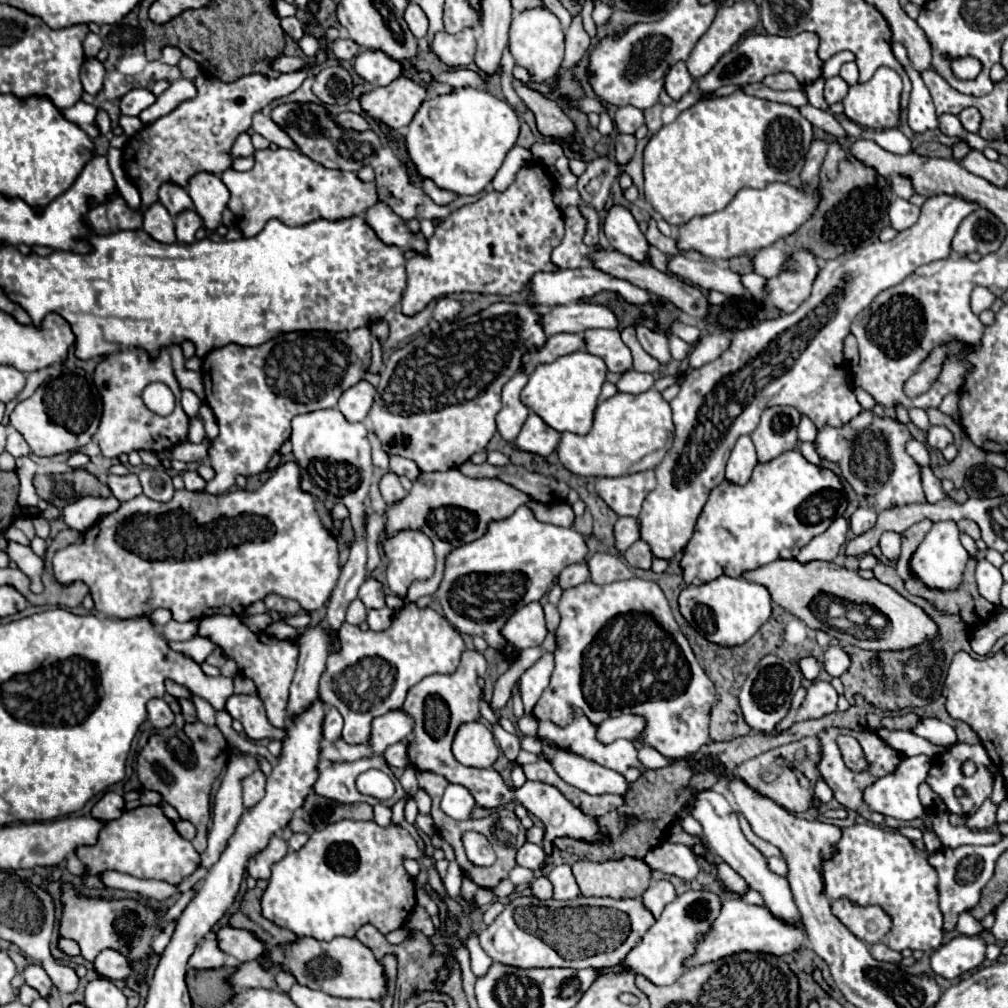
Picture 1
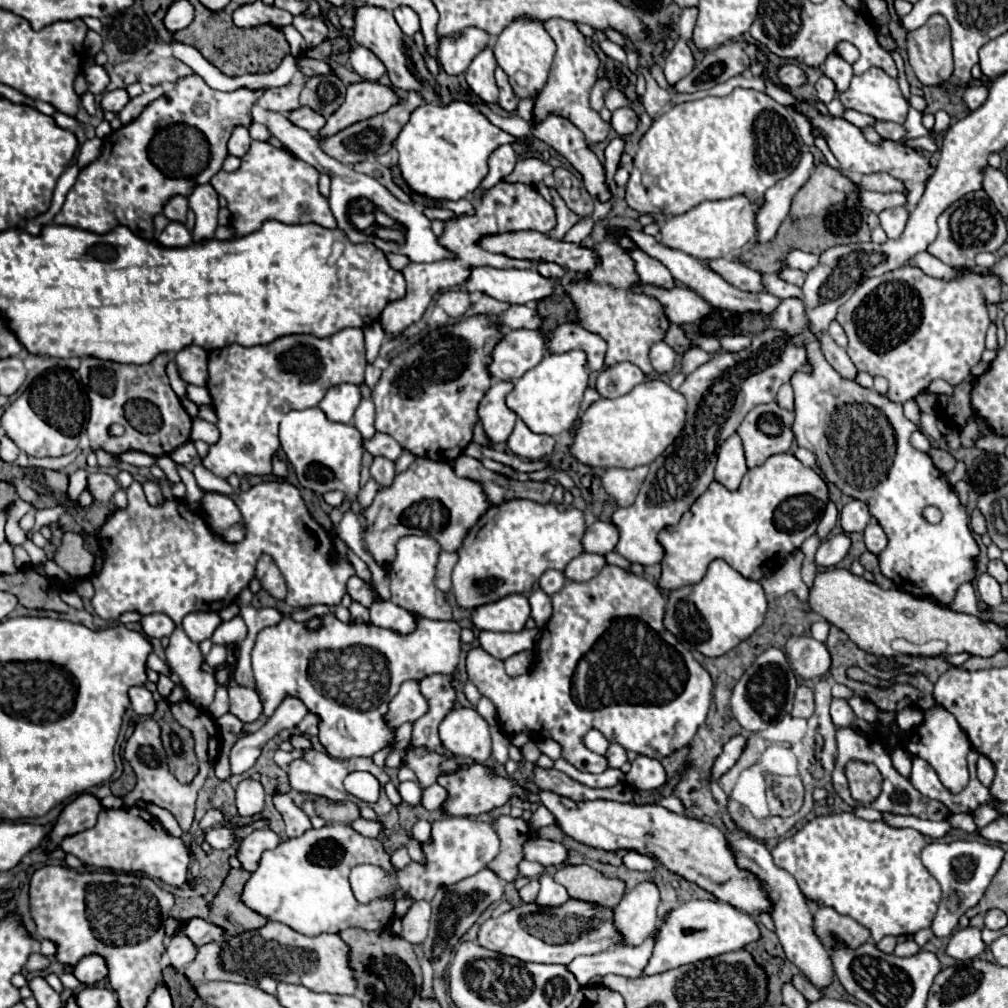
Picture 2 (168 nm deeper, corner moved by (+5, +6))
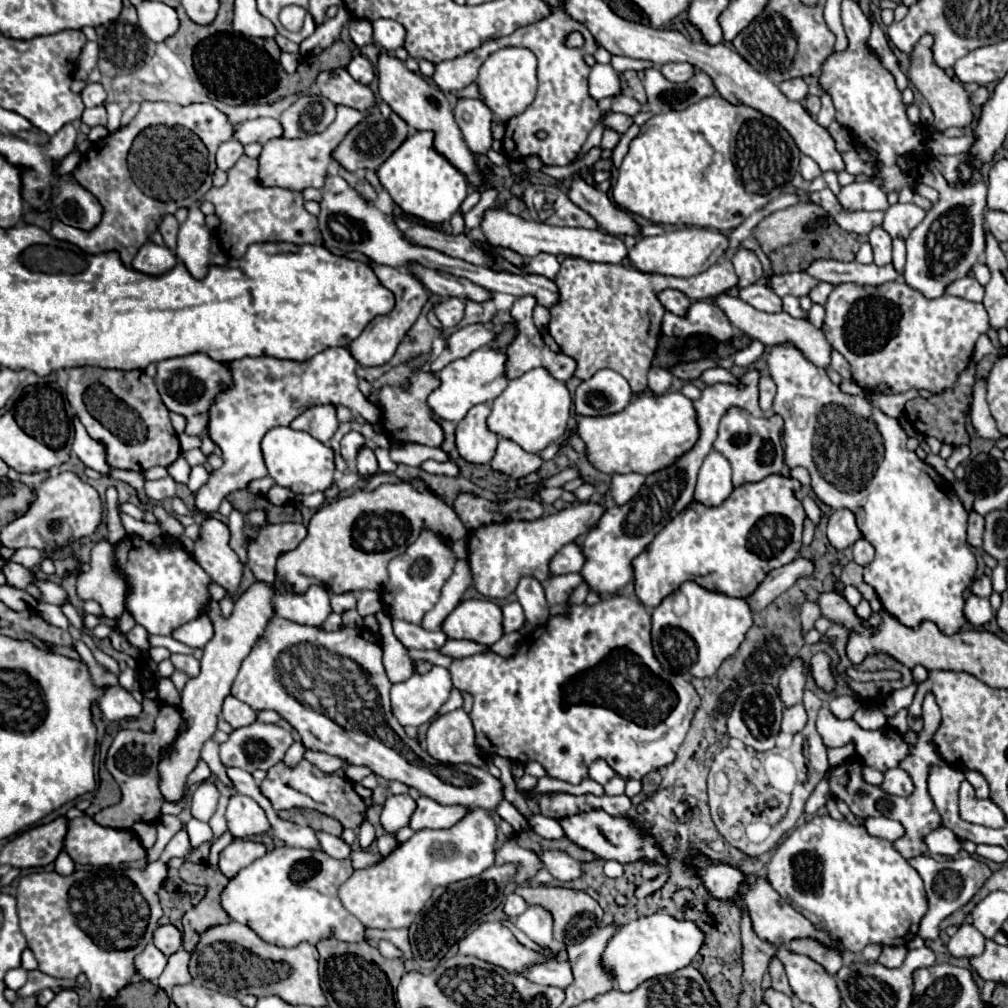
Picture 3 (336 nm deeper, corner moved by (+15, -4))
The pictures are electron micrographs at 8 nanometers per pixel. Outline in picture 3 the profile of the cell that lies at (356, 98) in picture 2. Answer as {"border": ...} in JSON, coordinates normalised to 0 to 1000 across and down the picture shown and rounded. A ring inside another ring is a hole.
{"border":[[[335,105],[333,119],[317,133],[310,133],[306,137],[298,139],[284,139],[284,137],[270,137],[262,143],[260,153],[256,157],[256,181],[260,185],[276,185],[284,188],[302,188],[306,185],[310,187],[319,187],[325,173],[327,165],[331,161],[329,149],[341,139],[341,135],[361,117],[355,109],[349,109],[345,105]]]}

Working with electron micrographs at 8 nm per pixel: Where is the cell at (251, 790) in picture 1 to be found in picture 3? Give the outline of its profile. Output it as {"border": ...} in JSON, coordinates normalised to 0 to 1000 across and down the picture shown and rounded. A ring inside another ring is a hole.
{"border":[[[232,788],[228,792],[224,813],[226,813],[226,823],[230,825],[232,831],[256,829],[268,823],[264,806],[250,792],[240,788]]]}

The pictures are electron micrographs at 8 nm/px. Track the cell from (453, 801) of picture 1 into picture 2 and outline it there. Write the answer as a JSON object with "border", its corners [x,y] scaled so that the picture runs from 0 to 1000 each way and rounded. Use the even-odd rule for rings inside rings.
{"border":[[[435,776],[425,780],[421,786],[419,786],[419,800],[423,804],[435,804],[440,800],[440,796],[444,794],[444,784],[438,782]]]}

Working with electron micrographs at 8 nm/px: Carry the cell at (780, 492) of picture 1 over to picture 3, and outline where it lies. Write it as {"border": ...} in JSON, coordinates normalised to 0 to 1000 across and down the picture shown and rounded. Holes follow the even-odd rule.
{"border":[[[766,470],[754,478],[728,484],[724,494],[712,504],[685,498],[651,530],[643,544],[627,556],[629,589],[633,597],[651,603],[659,591],[667,589],[681,575],[688,575],[700,585],[726,593],[746,589],[764,565],[792,554],[796,544],[796,518],[800,510],[794,496],[788,494],[788,484],[794,484],[792,476]],[[752,518],[754,548],[766,548],[762,552],[754,552],[742,544],[744,526]]]}

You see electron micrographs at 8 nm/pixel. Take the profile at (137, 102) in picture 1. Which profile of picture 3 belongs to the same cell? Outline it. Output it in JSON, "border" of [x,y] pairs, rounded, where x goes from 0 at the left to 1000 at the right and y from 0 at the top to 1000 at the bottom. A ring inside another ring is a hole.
{"border":[[[103,105],[83,107],[79,119],[81,119],[83,123],[87,123],[87,125],[105,125],[105,107],[103,107]]]}

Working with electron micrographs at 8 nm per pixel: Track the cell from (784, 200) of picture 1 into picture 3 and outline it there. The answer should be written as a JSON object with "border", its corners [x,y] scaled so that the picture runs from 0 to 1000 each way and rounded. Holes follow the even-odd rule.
{"border":[[[675,226],[675,228],[655,232],[655,234],[633,236],[631,244],[623,248],[623,258],[627,260],[627,264],[631,264],[631,268],[641,270],[641,272],[685,276],[708,264],[720,246],[722,246],[722,236],[710,228]]]}

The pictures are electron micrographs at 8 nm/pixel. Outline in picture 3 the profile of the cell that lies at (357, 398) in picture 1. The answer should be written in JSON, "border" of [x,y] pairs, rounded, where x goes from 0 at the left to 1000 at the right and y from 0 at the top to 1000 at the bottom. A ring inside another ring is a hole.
{"border":[[[312,403],[310,407],[304,407],[296,415],[292,415],[288,419],[288,425],[306,429],[308,433],[312,433],[319,440],[323,440],[335,425],[335,415],[331,409],[331,403]]]}

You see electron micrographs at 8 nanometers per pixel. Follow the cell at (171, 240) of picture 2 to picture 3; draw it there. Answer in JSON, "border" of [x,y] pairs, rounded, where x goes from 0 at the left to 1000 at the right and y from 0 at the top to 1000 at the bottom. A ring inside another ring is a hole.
{"border":[[[145,240],[133,260],[131,260],[131,266],[141,270],[141,272],[147,272],[147,274],[159,274],[167,268],[171,268],[171,264],[175,264],[175,254],[169,246],[165,244],[155,244],[153,240]]]}

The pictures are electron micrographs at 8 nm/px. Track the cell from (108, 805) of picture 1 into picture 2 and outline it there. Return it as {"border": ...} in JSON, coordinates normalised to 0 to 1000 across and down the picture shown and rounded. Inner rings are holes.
{"border":[[[79,788],[73,796],[69,796],[62,804],[62,808],[54,817],[54,825],[50,825],[50,831],[54,835],[60,835],[62,831],[71,829],[73,825],[91,821],[99,806],[101,806],[99,792],[95,792],[93,788]]]}

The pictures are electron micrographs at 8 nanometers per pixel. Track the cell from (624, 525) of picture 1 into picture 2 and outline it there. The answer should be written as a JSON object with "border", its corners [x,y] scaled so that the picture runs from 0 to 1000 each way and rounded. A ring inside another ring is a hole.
{"border":[[[593,516],[581,524],[577,540],[579,540],[581,548],[603,550],[605,546],[611,544],[613,534],[615,534],[615,528],[605,516]]]}

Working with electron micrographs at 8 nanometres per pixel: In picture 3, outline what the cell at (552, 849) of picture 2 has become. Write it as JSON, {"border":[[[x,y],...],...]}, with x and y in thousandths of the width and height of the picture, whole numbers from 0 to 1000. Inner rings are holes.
{"border":[[[542,843],[538,845],[538,855],[544,861],[544,865],[554,871],[556,875],[565,875],[571,873],[579,867],[577,857],[569,851],[565,851],[563,847],[560,847],[558,843]]]}

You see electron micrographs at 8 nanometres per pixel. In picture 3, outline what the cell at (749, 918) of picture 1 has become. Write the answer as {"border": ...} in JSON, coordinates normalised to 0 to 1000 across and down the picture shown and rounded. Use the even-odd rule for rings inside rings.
{"border":[[[647,907],[641,911],[633,911],[621,915],[611,923],[611,927],[601,937],[597,946],[597,960],[607,966],[611,980],[617,984],[627,984],[637,974],[663,968],[687,954],[698,935],[698,927],[694,927],[692,919],[683,913],[669,913],[663,907]]]}

